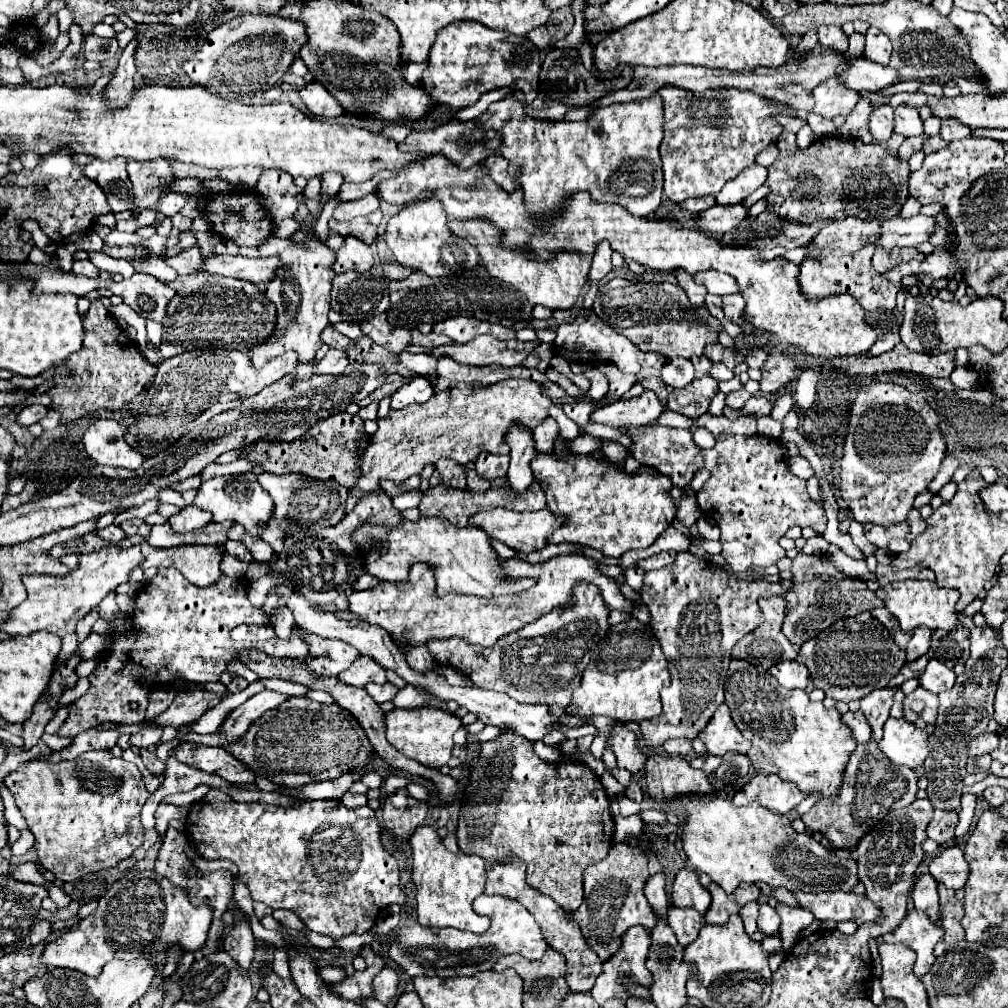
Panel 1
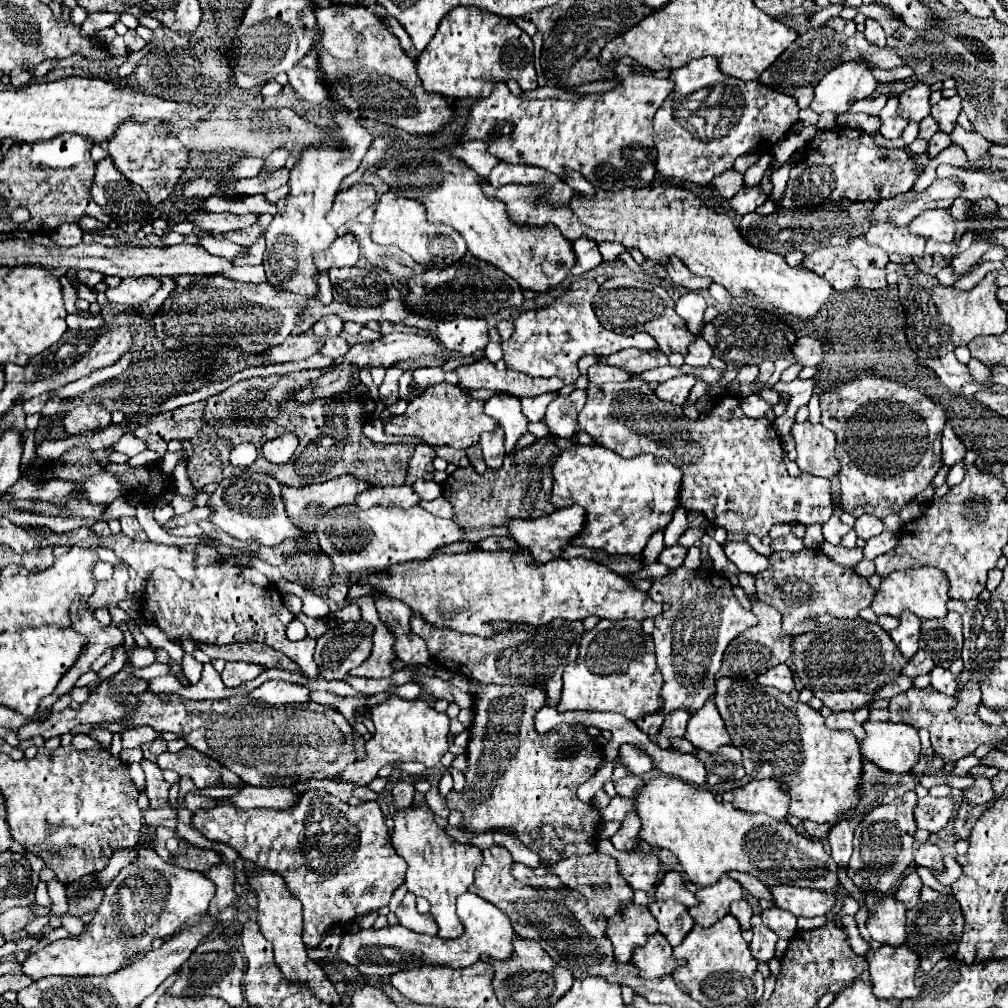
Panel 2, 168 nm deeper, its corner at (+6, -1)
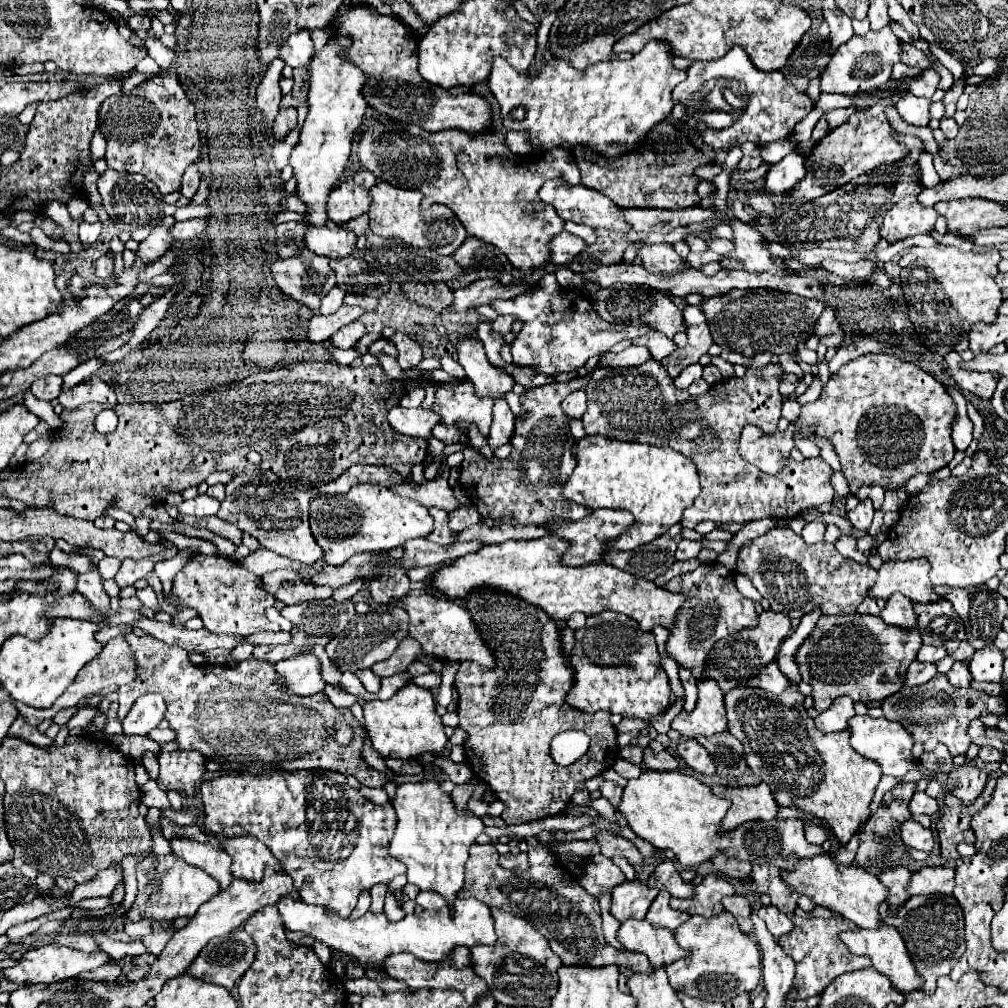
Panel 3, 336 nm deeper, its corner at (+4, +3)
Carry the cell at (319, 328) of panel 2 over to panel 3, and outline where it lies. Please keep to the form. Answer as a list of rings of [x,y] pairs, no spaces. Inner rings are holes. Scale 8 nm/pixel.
[[[333,286],[331,288],[331,292],[321,300],[321,314],[331,314],[331,312],[335,312],[341,304],[343,304],[343,296],[345,296],[345,292],[339,288],[339,286]]]

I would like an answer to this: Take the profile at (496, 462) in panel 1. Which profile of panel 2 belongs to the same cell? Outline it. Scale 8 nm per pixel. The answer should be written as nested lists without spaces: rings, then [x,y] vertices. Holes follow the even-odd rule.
[[[497,428],[493,434],[483,434],[481,440],[479,440],[479,444],[483,448],[483,458],[485,458],[487,468],[499,470],[503,466],[503,458],[505,458],[501,428]]]

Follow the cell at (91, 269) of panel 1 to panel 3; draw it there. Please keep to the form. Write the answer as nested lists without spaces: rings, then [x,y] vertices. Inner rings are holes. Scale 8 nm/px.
[[[109,254],[101,256],[101,258],[95,262],[95,274],[97,274],[97,278],[99,278],[101,282],[109,280],[109,276],[113,274],[113,258],[111,258]]]

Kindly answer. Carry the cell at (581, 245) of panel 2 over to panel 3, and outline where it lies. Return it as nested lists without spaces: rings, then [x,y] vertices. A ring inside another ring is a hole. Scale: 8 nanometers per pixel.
[[[563,230],[549,244],[549,262],[557,264],[557,266],[565,266],[577,254],[581,254],[583,248],[585,248],[585,242],[579,236],[573,236],[567,230]]]

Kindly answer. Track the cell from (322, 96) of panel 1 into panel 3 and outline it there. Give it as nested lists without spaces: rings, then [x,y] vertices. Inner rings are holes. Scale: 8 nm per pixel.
[[[309,30],[293,32],[289,38],[279,46],[279,58],[285,60],[285,64],[293,68],[307,68],[311,54],[313,54],[313,40]]]

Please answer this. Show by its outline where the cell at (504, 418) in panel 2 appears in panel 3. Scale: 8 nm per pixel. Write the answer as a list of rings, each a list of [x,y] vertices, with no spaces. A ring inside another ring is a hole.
[[[461,336],[457,342],[459,362],[467,372],[467,378],[475,384],[475,392],[479,398],[499,400],[505,392],[509,392],[515,380],[503,370],[495,368],[485,354],[483,342],[479,338]]]

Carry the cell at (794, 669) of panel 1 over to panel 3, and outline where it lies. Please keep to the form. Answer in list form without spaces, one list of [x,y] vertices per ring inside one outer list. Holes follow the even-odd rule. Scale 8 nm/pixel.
[[[777,662],[767,664],[753,680],[745,682],[745,686],[749,686],[749,688],[761,688],[761,690],[767,690],[767,692],[773,692],[773,694],[781,694],[787,688],[787,684],[789,684],[789,680],[779,670]]]

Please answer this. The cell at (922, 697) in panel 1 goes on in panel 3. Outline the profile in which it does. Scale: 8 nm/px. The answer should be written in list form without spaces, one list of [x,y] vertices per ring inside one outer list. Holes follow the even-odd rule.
[[[937,674],[933,680],[921,686],[903,686],[897,694],[889,696],[881,704],[885,718],[893,722],[901,722],[913,736],[915,742],[927,742],[929,738],[939,740],[951,752],[951,756],[965,754],[971,746],[967,736],[967,728],[971,720],[979,718],[983,710],[1003,716],[1007,712],[1007,702],[1001,696],[987,696],[985,692],[977,692],[975,688],[953,688],[945,674]]]

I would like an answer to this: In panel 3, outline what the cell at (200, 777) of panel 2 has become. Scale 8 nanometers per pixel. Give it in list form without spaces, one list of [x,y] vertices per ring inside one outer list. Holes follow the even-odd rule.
[[[175,750],[159,754],[161,774],[157,784],[163,792],[179,792],[185,796],[195,796],[197,784],[205,774],[205,756],[195,750]]]

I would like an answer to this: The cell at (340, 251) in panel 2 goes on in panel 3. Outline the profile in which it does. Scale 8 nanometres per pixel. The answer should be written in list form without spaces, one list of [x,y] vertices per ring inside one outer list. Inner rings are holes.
[[[309,226],[305,232],[305,240],[303,244],[325,258],[345,258],[351,256],[355,252],[355,234],[347,232],[347,230],[329,230],[329,228],[317,228],[317,226]]]

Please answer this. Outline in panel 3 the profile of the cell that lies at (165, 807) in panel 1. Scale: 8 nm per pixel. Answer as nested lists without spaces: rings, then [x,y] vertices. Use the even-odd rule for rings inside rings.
[[[145,752],[143,754],[143,766],[145,766],[145,770],[149,772],[149,776],[155,780],[157,776],[159,776],[159,762],[157,762],[157,756],[153,754],[153,752]]]

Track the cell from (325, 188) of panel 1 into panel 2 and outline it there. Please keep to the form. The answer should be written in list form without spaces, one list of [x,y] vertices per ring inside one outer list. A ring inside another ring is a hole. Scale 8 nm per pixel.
[[[331,98],[331,102],[331,112],[337,122],[337,128],[333,128],[333,140],[337,140],[337,144],[345,142],[349,146],[349,152],[341,150],[339,146],[333,146],[333,140],[319,144],[317,148],[307,148],[301,160],[291,170],[289,194],[277,202],[277,216],[265,232],[267,248],[263,266],[267,282],[277,290],[289,290],[307,298],[317,298],[319,290],[319,270],[315,268],[315,252],[323,252],[323,248],[329,248],[337,238],[335,228],[331,228],[325,220],[325,214],[337,196],[341,180],[359,168],[361,152],[365,154],[367,146],[373,142],[373,136],[365,128],[361,128],[355,118],[349,118],[335,98]]]

